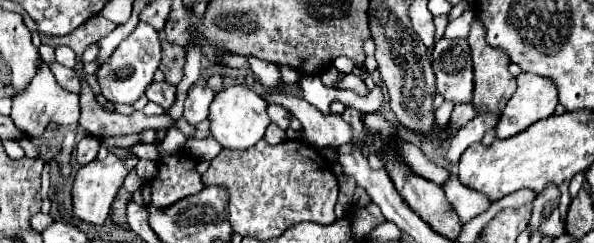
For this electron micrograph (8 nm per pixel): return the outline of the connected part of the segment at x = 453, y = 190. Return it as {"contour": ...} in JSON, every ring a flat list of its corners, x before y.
{"contour":[[451,173,441,187,445,191,447,201,455,209,457,217,463,221,471,221,491,205,491,201,485,195,479,195,477,191,469,191,469,187,461,185,455,173]]}

